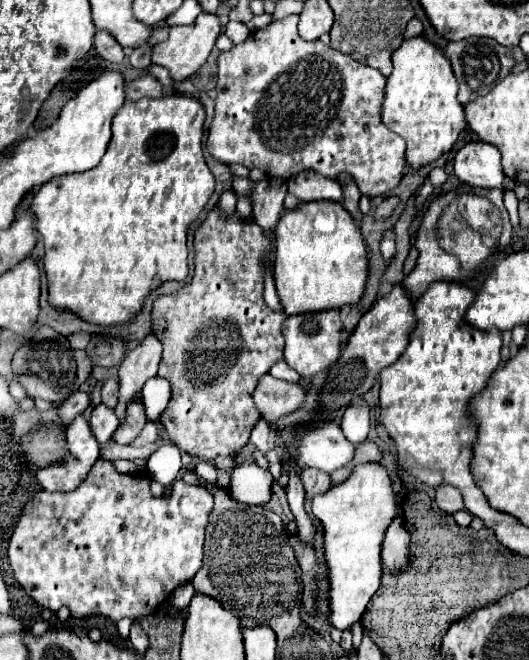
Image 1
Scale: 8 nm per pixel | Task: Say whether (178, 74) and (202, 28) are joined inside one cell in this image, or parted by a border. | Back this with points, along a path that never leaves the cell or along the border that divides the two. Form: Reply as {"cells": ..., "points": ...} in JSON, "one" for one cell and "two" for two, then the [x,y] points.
{"cells":"one","points":[[175,70]]}

